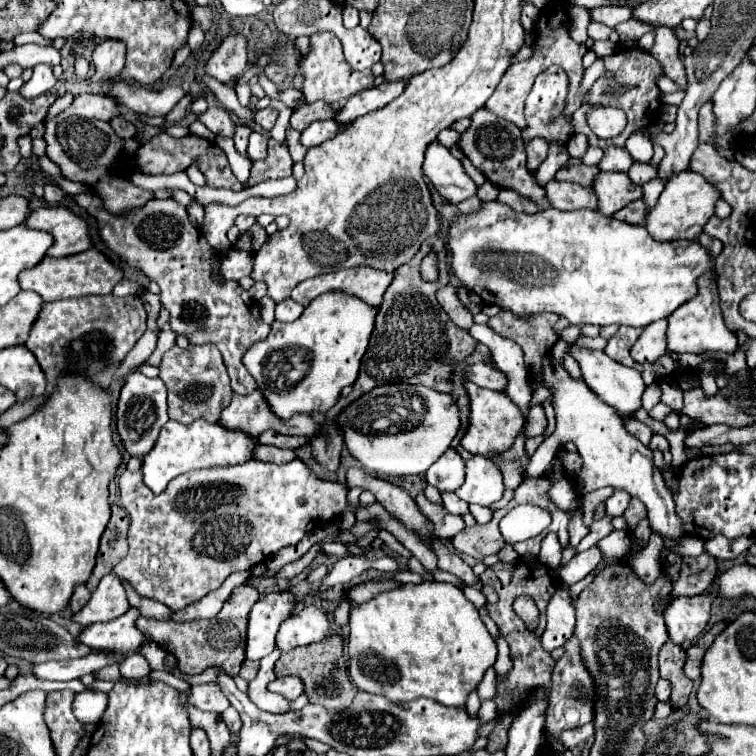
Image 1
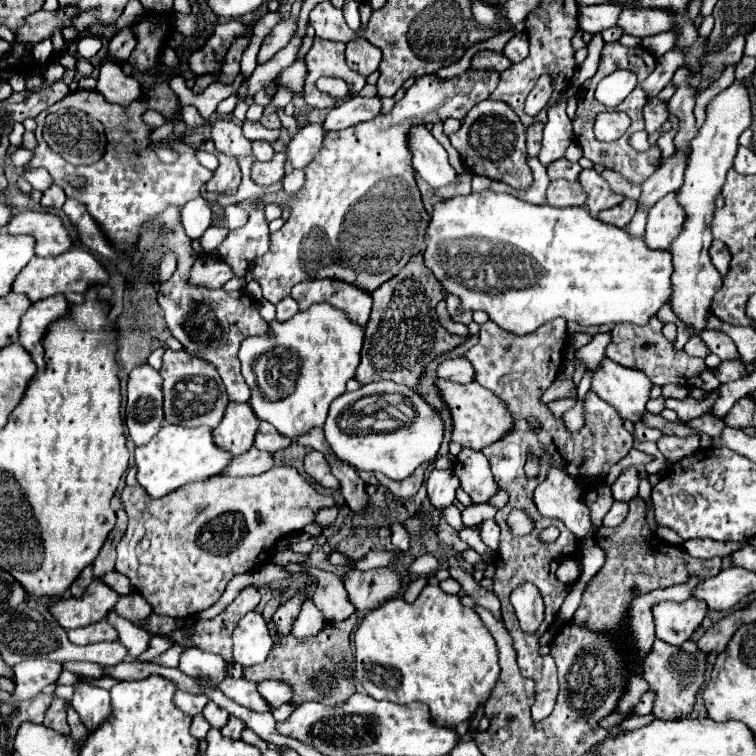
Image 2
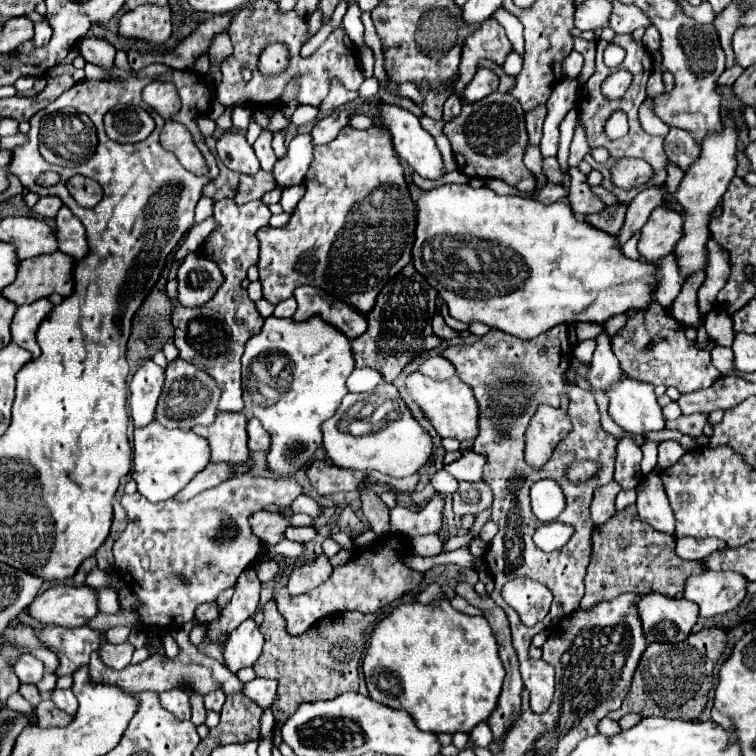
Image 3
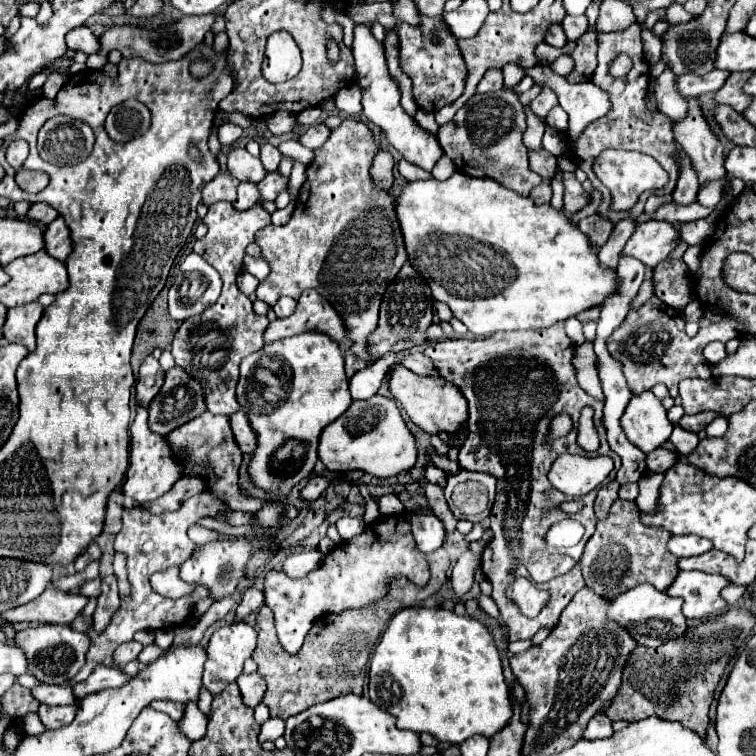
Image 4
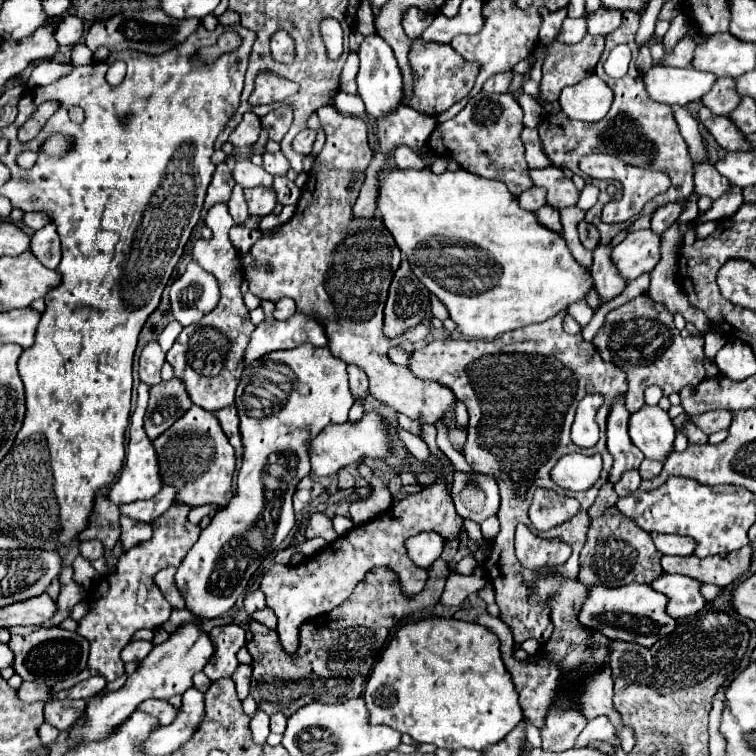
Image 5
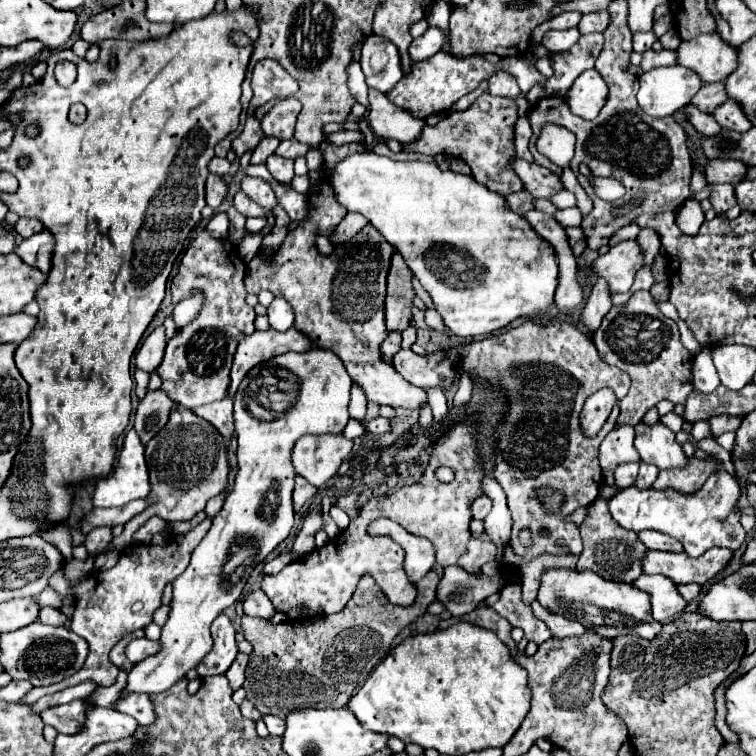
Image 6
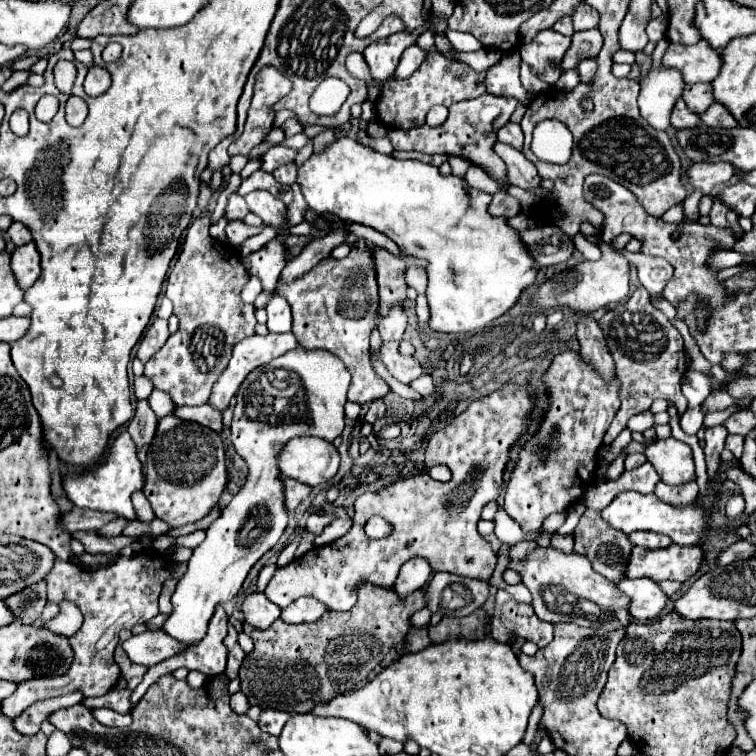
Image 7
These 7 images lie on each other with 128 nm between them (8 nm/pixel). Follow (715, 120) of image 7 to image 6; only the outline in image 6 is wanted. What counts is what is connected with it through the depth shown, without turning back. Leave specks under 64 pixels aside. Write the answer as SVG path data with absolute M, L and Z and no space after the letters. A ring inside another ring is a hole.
M728 100L720 108L716 108L714 118L720 122L722 128L728 128L734 132L748 132L752 128L752 122L748 120L746 112L736 100Z

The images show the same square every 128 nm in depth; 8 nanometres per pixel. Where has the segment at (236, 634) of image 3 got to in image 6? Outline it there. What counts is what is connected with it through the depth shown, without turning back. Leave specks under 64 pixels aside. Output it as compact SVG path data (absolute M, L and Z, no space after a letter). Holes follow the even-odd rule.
M220 614L214 622L212 622L212 638L214 638L214 648L212 652L196 666L196 672L206 678L206 676L218 676L218 674L226 674L226 670L230 668L230 664L234 662L236 654L238 654L238 646L236 646L236 630L230 622L228 616Z

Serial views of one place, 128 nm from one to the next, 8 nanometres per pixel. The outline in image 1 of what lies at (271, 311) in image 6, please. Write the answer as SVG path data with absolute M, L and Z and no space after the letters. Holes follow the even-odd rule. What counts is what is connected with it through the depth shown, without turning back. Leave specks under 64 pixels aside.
M292 298L282 300L276 304L276 320L278 322L294 322L300 314L302 314L302 306L298 302L294 302Z

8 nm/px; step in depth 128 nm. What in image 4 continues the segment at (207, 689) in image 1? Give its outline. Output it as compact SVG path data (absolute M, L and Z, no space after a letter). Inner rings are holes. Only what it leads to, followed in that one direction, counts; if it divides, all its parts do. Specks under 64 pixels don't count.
M154 700L150 706L152 706L154 710L158 710L158 712L166 712L166 714L168 714L172 720L176 720L176 722L182 720L184 710L186 710L186 704L182 704L182 702L172 702L172 700Z

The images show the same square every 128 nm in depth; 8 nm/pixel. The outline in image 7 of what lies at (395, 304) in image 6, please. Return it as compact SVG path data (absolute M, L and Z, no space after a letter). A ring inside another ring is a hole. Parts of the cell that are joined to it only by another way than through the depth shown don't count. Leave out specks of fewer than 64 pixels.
M376 250L376 270L378 270L378 288L380 288L380 316L388 316L394 304L406 300L408 284L404 280L406 262L394 256L388 250Z

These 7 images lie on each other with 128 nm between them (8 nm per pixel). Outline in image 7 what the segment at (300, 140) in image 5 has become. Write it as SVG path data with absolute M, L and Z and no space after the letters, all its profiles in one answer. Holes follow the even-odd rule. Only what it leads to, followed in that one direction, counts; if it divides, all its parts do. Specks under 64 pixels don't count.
M282 144L272 146L272 148L264 154L264 158L262 158L262 170L274 172L278 166L288 164L288 162L294 162L296 154L298 154L298 150L294 150L294 148L288 148L288 146L282 146Z

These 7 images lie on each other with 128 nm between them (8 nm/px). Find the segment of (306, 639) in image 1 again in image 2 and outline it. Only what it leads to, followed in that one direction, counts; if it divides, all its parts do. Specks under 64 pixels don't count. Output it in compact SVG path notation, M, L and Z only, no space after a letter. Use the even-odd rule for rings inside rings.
M306 600L302 604L300 614L296 616L296 620L292 622L292 634L296 638L308 638L308 636L318 636L322 632L322 628L326 628L328 620L324 618L324 614L314 606L312 600Z

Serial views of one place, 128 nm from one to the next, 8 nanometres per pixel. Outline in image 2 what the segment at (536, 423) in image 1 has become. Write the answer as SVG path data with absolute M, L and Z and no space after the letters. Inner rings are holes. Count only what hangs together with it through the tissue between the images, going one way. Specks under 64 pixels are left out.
M554 382L540 398L540 402L551 402L561 398L575 397L576 390L574 390L574 384L572 382Z

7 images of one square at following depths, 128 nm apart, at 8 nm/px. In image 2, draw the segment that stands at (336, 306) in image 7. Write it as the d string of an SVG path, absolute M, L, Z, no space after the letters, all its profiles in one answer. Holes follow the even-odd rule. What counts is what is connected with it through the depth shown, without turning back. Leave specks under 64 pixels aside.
M468 68L464 70L462 74L458 76L452 76L452 78L440 78L438 74L424 74L420 78L416 78L416 82L406 90L404 98L398 100L394 104L394 108L386 114L378 114L376 118L372 120L366 120L366 122L360 122L360 124L354 124L350 128L344 128L344 130L338 130L338 132L328 132L326 138L324 138L324 146L322 150L316 154L316 158L304 168L306 172L306 182L304 186L294 194L290 196L284 191L266 194L262 196L260 200L264 204L275 204L277 206L288 206L290 210L290 218L286 220L284 228L280 228L278 232L274 232L270 238L270 252L256 258L252 264L250 264L250 270L254 274L254 280L262 286L262 292L264 292L264 298L270 300L272 304L278 304L282 298L286 298L290 294L290 288L298 282L304 282L304 280L314 280L314 278L338 278L338 280L348 280L350 284L356 282L356 286L362 286L362 288L368 288L370 292L376 290L380 284L384 284L386 280L390 280L392 276L396 276L406 264L408 260L414 256L414 254L420 254L424 252L424 240L426 240L426 228L430 224L430 214L426 212L424 204L422 204L422 196L420 196L420 190L416 186L416 178L414 178L414 168L412 168L412 152L410 152L410 146L408 146L408 134L414 126L426 126L426 124L436 124L436 122L444 122L448 118L458 118L462 120L472 106L476 106L478 102L482 100L488 100L490 94L494 92L494 88L498 86L498 78L500 74L496 70L474 70L474 68ZM438 378L436 382L444 402L450 406L452 410L452 418L454 418L454 432L452 432L452 440L458 442L462 448L472 448L472 450L484 450L486 446L502 440L508 432L512 432L512 414L506 406L504 400L500 400L496 394L492 394L490 390L486 390L484 386L480 386L478 382L472 384L458 384L452 380L442 380Z

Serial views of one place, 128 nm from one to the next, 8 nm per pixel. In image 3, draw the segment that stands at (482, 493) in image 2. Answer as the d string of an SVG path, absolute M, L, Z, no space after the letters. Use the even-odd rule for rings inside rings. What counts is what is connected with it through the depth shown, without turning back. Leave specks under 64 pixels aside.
M470 446L462 452L462 456L456 462L444 466L444 470L448 470L456 480L478 484L484 480L484 464L486 464L484 456L474 452Z

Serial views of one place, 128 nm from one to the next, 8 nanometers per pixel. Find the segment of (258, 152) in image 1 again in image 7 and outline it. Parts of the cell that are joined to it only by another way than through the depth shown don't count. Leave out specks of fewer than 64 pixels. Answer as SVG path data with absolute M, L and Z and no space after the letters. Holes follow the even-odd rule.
M284 164L280 168L274 170L274 178L280 182L280 184L286 184L286 186L292 186L296 182L296 166L294 164Z

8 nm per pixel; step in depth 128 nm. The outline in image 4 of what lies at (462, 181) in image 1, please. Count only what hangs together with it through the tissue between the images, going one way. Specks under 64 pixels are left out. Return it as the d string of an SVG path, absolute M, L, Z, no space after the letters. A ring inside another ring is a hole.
M356 24L354 26L352 52L354 52L354 58L356 58L356 72L358 72L356 84L362 88L362 106L364 106L362 112L364 112L364 116L372 124L382 128L382 132L386 134L388 142L400 152L400 156L404 160L408 160L410 164L420 166L422 170L430 172L434 168L434 164L438 162L438 158L442 156L442 148L440 148L436 136L432 136L424 128L420 128L418 122L412 116L408 116L404 112L404 108L400 106L398 86L394 84L394 80L390 78L388 68L386 68L384 46L372 36L368 26L364 26L364 24Z

